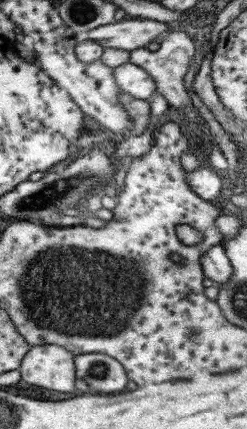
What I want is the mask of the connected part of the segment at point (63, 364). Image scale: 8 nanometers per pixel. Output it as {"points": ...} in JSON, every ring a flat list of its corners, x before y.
{"points":[[51,344,32,346,22,361,22,380,31,386,71,393,78,387,75,358,74,352,66,347]]}

